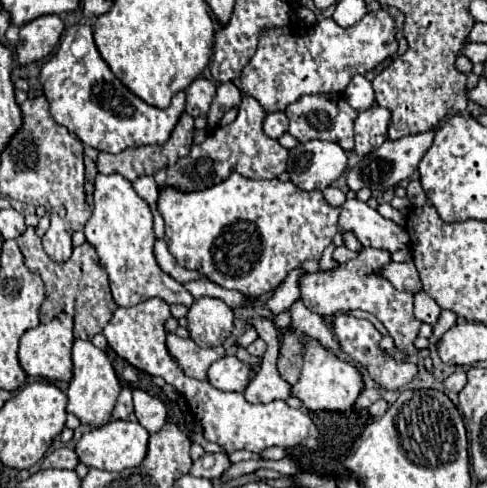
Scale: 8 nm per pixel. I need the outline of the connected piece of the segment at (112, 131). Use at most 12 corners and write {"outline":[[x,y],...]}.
{"outline":[[91,28],[66,30],[39,82],[55,122],[111,154],[165,144],[185,108],[137,98]]}

